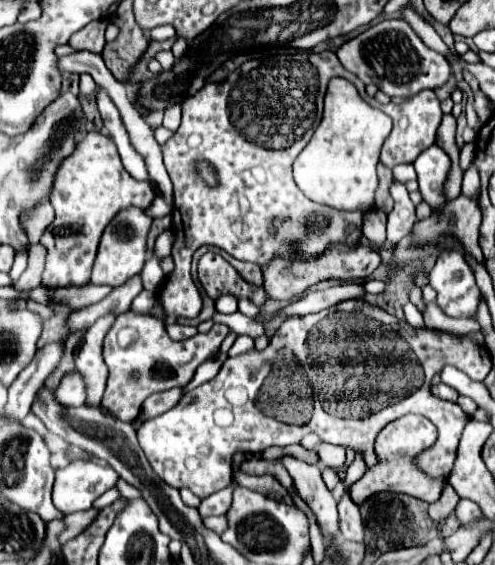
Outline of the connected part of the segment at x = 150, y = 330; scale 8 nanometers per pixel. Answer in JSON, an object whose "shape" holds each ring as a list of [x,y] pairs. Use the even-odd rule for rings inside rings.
{"shape":[[[139,313],[118,315],[103,341],[103,359],[109,367],[103,409],[121,421],[127,423],[135,421],[141,411],[141,403],[145,401],[147,395],[167,391],[173,387],[185,387],[193,379],[195,369],[219,351],[227,335],[229,335],[227,325],[213,325],[209,333],[197,333],[191,339],[173,341],[167,335],[165,323],[161,319]],[[133,371],[139,371],[137,381],[131,379]]]}

